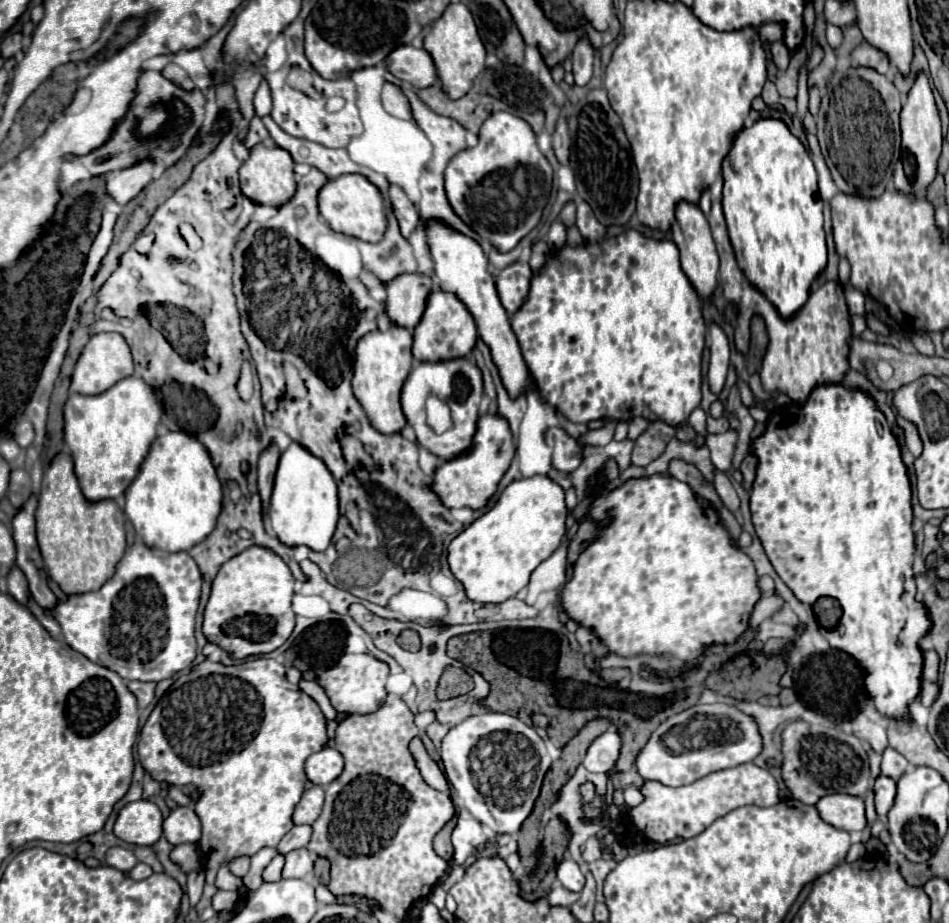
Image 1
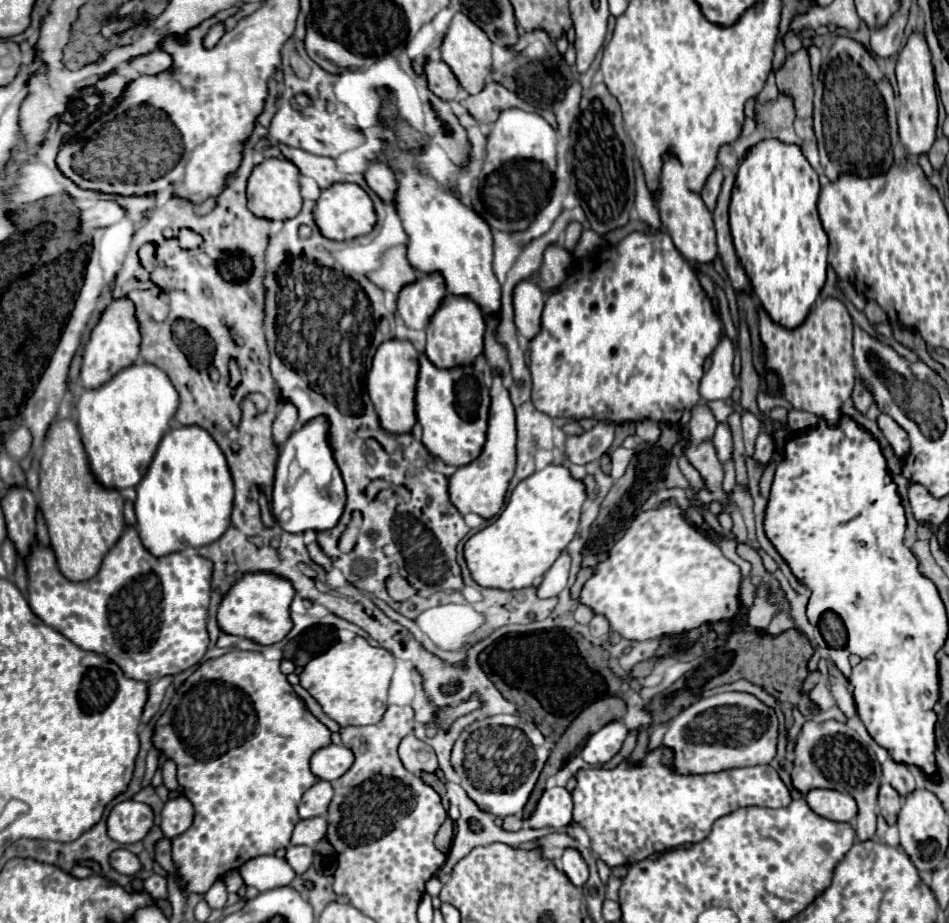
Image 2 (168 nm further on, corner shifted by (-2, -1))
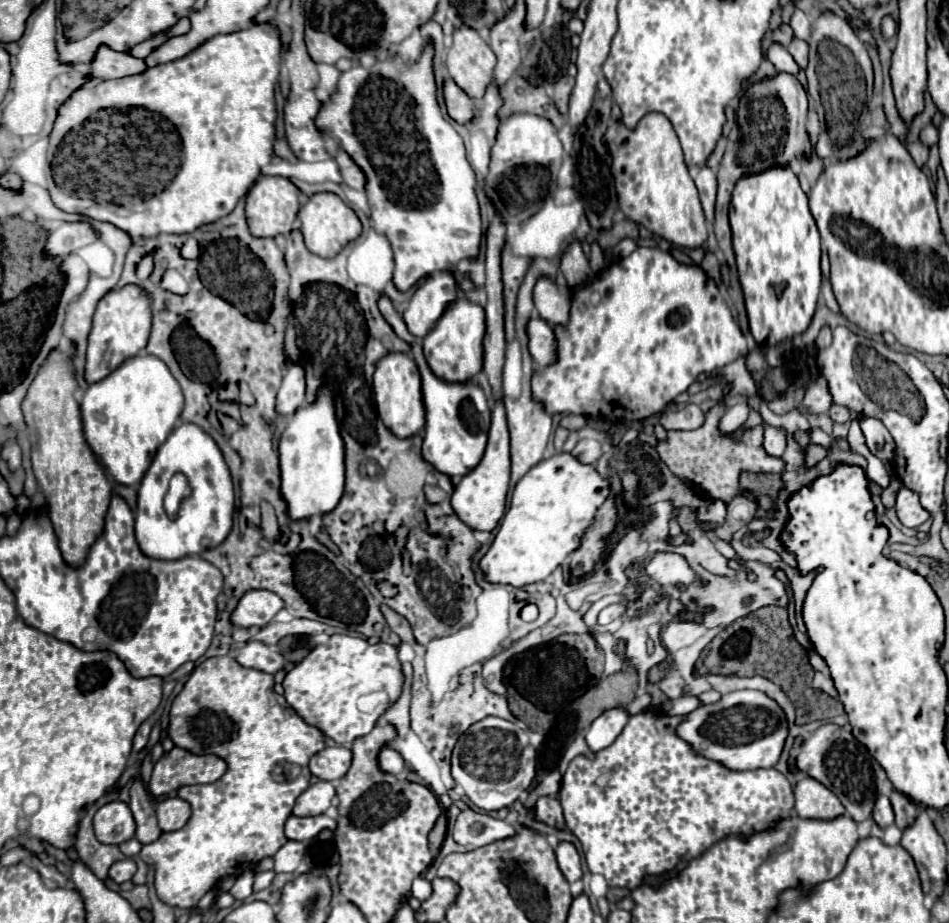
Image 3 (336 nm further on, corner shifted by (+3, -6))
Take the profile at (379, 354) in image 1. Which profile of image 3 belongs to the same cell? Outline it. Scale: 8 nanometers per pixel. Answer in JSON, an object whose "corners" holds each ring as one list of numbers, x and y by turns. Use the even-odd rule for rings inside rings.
{"corners":[[387,353,375,367,373,398,383,425,397,437,411,437,425,425,425,407,421,397,421,377,415,361,405,353]]}

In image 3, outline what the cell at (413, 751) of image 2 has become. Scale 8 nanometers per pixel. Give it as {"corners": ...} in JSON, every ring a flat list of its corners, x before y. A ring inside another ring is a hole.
{"corners":[[385,747,379,755,379,767,387,773,393,773,393,775,399,775,399,773,407,773,407,765,405,765,405,759,399,751,391,749,391,747]]}

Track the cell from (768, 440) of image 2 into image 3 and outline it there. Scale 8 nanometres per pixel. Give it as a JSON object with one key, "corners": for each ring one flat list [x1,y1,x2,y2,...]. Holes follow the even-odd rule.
{"corners":[[767,425,763,431,763,449,773,457,781,457,785,451,785,433,777,427]]}

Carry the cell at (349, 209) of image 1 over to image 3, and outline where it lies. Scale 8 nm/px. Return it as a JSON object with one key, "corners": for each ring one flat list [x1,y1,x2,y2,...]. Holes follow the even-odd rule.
{"corners":[[315,193,309,197,307,205,299,211,301,231,305,237,305,245,319,257,335,257,349,241,361,235,361,221,355,211,335,193]]}

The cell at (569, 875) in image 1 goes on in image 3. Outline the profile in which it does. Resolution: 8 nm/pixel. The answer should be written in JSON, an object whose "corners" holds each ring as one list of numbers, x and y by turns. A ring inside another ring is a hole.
{"corners":[[565,841,559,843,559,847,555,849,555,855,557,855,561,873,569,883,575,883,577,879,581,879,581,859,577,849,571,843,565,843]]}

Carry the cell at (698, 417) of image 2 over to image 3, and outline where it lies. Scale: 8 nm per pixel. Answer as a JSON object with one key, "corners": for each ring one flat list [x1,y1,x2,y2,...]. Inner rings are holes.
{"corners":[[687,403,677,411,665,411,661,415,661,425,667,431,693,431,703,425,703,419,705,413,697,405]]}

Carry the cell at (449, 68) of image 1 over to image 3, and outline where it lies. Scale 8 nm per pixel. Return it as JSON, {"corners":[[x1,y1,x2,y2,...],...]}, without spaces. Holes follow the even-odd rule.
{"corners":[[467,25,457,27,453,33,453,45,447,51,447,69,453,81,471,99,481,99,493,79,493,67,495,53,479,33]]}

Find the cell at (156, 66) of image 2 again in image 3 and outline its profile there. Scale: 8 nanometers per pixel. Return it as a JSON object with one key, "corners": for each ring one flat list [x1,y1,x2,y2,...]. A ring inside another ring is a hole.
{"corners":[[105,45,99,47,91,67,93,79,117,79,147,71,147,63,143,59,137,59,131,53,117,53]]}

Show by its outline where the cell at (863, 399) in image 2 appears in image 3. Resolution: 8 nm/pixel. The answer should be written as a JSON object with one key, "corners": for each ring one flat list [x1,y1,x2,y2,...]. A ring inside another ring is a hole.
{"corners":[[833,405,829,409,829,415,831,415,831,419,835,423,847,423,847,421,851,421,851,411,845,405]]}

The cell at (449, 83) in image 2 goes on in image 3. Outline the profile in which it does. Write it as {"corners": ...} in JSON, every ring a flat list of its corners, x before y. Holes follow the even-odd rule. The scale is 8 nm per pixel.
{"corners":[[451,77,443,81,443,99,449,117,461,125,469,125,471,117,475,115,475,107,471,99,467,99,467,93,459,89]]}

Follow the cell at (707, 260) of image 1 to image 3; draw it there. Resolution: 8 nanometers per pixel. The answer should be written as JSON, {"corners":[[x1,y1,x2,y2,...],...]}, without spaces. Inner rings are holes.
{"corners":[[647,113,633,131,623,123,613,123,605,135,605,143,613,155,611,171,621,211,629,215,631,221,647,227,673,245,687,249,703,247,709,237,705,215,669,119,661,113]]}

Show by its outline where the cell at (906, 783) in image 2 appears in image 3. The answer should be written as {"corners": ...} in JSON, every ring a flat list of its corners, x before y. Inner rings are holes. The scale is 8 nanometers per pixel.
{"corners":[[893,789,893,793,891,793,891,805,893,805,893,811,895,811,895,823,897,823,897,827,899,829,909,827,913,823,915,815,917,815,915,803,907,795,903,795,903,793]]}

